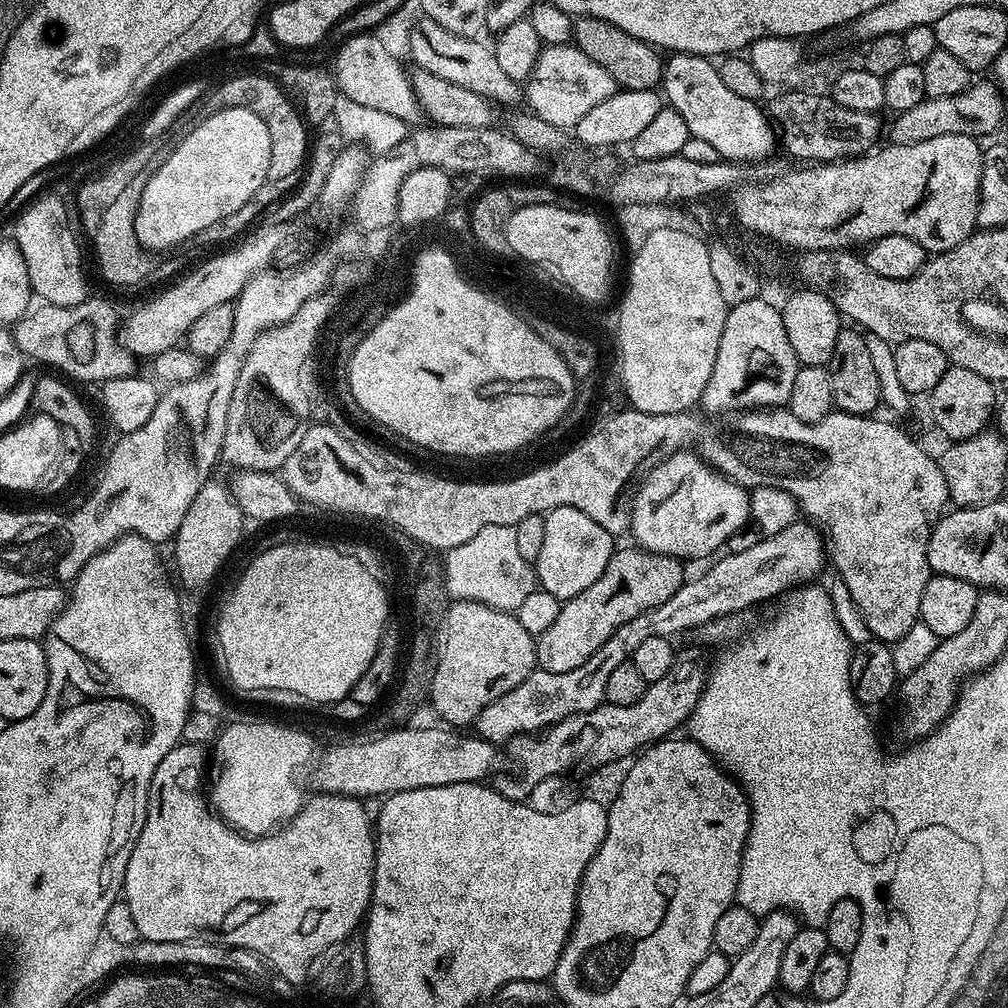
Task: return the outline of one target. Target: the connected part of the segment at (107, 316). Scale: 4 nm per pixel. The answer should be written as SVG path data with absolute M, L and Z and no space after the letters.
M86 298L80 304L69 308L57 304L33 307L31 311L15 321L16 345L25 357L32 359L33 356L38 363L49 364L52 367L49 369L65 377L73 376L73 378L68 377L73 381L103 382L133 375L137 371L138 360L124 347L118 335L115 306L107 304L104 300L92 299Z

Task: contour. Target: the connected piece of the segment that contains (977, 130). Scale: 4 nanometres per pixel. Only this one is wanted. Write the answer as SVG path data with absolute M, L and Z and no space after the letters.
M969 83L962 94L954 94L950 98L934 98L929 96L921 104L914 106L914 110L906 110L895 117L892 124L893 144L913 144L926 142L926 138L942 138L942 134L966 134L977 138L984 138L987 132L992 132L1000 124L1004 116L1006 102L1000 97L1000 89L995 83Z

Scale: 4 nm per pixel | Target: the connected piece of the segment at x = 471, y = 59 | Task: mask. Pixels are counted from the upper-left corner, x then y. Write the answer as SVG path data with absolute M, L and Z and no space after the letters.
M420 18L408 36L408 52L416 68L438 74L438 78L446 78L446 82L466 86L466 90L474 90L474 94L498 104L516 104L519 100L521 103L521 85L514 78L506 78L502 66L498 66L495 51L489 45L487 48L482 41L480 38L450 34L450 30L438 26L438 22Z

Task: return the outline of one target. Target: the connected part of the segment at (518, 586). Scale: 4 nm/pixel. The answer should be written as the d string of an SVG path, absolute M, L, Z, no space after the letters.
M486 526L470 538L470 542L462 542L462 546L447 549L443 557L442 567L444 570L444 584L448 587L449 597L453 601L473 600L479 604L485 604L491 608L497 608L503 612L515 613L518 606L522 606L522 601L531 594L538 586L538 581L533 565L526 559L522 558L518 550L518 541L515 540L515 527L507 528L506 526Z

